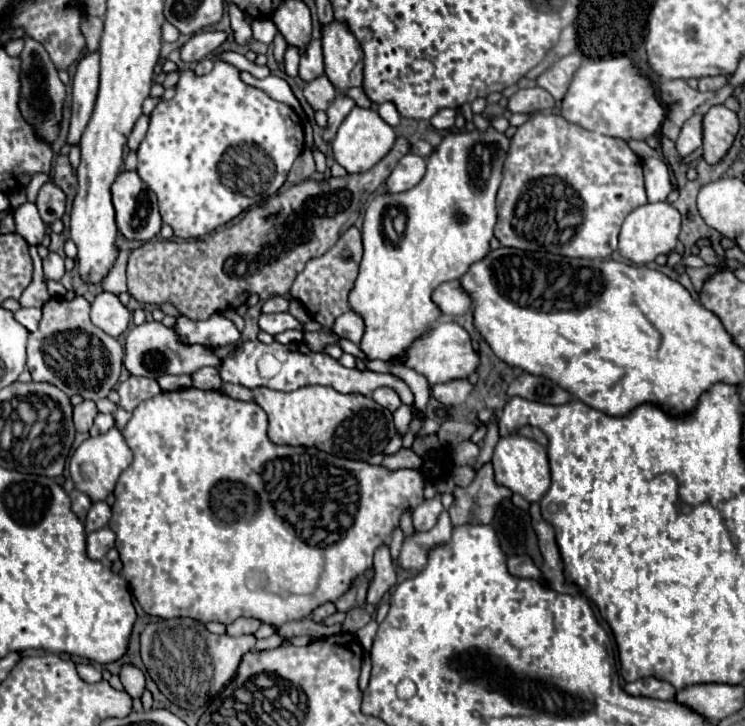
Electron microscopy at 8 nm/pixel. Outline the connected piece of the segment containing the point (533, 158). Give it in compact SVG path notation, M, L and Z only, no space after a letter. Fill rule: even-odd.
M533 115L529 117L513 135L511 139L511 151L505 159L503 165L503 181L499 185L499 193L497 193L497 225L495 225L495 237L499 239L499 243L503 247L515 247L515 249L523 249L523 251L547 251L547 253L555 253L555 255L565 255L565 257L583 257L583 259L605 259L609 257L615 249L617 249L617 235L619 235L619 227L623 223L623 219L637 207L647 203L647 195L645 195L645 179L643 179L643 163L635 153L629 149L629 145L623 139L615 139L615 137L607 137L601 135L597 131L587 131L579 125L573 125L569 121L565 121L561 115Z

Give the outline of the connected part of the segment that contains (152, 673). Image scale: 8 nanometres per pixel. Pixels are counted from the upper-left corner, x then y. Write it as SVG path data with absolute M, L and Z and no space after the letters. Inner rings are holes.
M163 619L149 623L139 639L141 659L149 677L171 703L183 709L199 709L213 699L235 677L243 655L253 649L255 641L253 635L213 635L203 623L193 619Z

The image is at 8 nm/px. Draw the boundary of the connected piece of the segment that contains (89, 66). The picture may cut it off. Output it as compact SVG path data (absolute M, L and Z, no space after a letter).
M87 51L73 77L73 113L69 127L69 143L79 143L81 133L93 113L93 105L99 89L99 51Z

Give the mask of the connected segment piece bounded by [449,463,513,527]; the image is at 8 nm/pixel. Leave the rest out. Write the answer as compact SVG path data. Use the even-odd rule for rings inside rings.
M491 463L483 465L469 487L455 487L453 491L453 505L449 507L451 523L491 523L499 503L513 493L507 487L499 487L493 481L493 467Z

